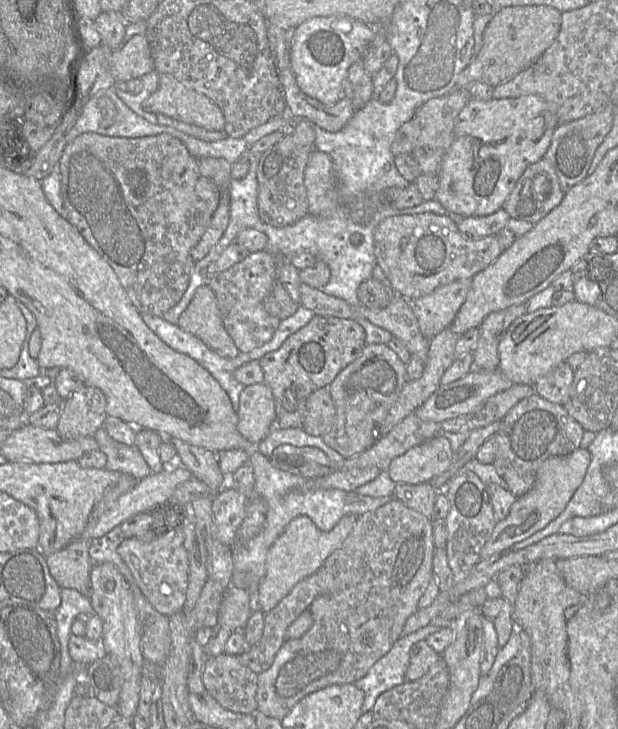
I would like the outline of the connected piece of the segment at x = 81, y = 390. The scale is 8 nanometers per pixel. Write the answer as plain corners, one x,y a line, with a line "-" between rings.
83,384
64,400
56,426
64,439
94,436
108,419
104,393

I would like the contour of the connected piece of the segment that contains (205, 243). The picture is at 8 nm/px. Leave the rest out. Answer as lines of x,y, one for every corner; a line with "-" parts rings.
220,190
219,205
213,214
212,220
200,241
191,250
191,257
195,263
205,257
210,249
218,242
228,226
229,218
230,194
228,191

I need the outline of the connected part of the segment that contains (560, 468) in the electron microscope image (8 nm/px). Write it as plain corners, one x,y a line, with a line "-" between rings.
581,447
565,456
547,458
538,468
536,480
531,490
518,497
511,506
507,517
496,523
490,538
480,551
481,560
510,550
514,544
532,536
558,517
583,482
590,462
589,451

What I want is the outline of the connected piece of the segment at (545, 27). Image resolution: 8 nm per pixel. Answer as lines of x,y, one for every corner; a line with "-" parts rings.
546,5
511,6
495,11
483,32
482,47
458,76
455,88
469,88
475,82
492,87
511,79
531,66
554,42
561,27
561,12

